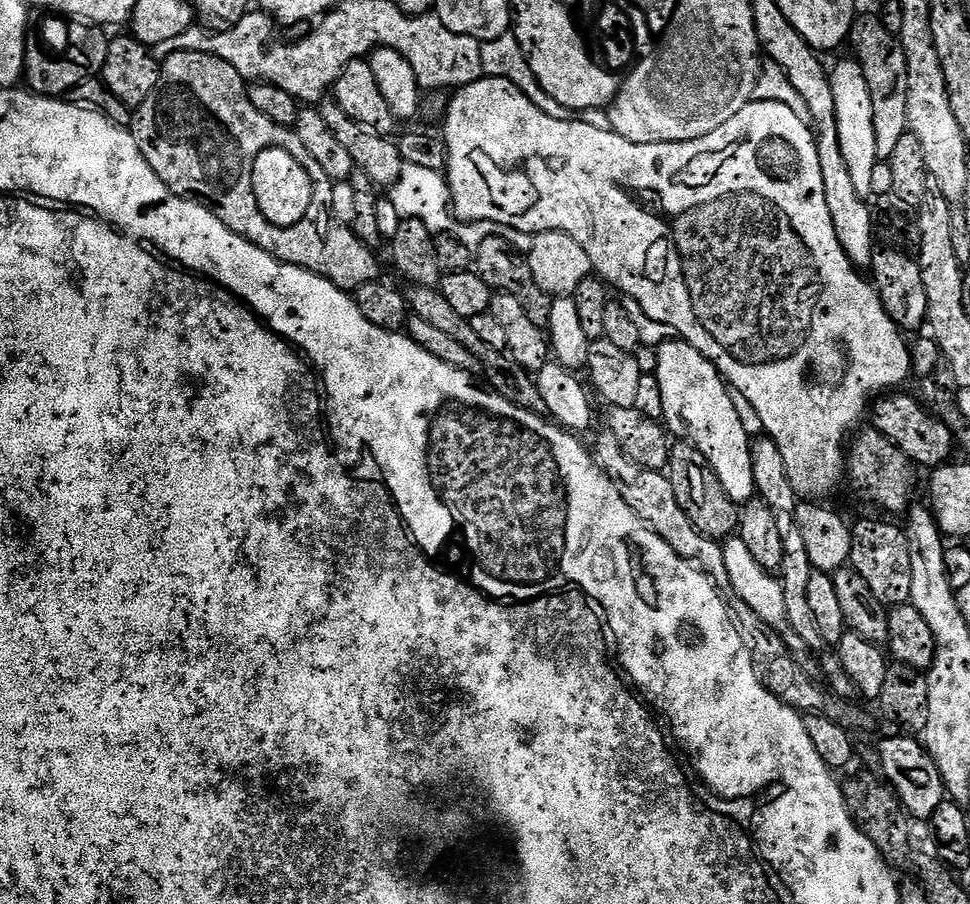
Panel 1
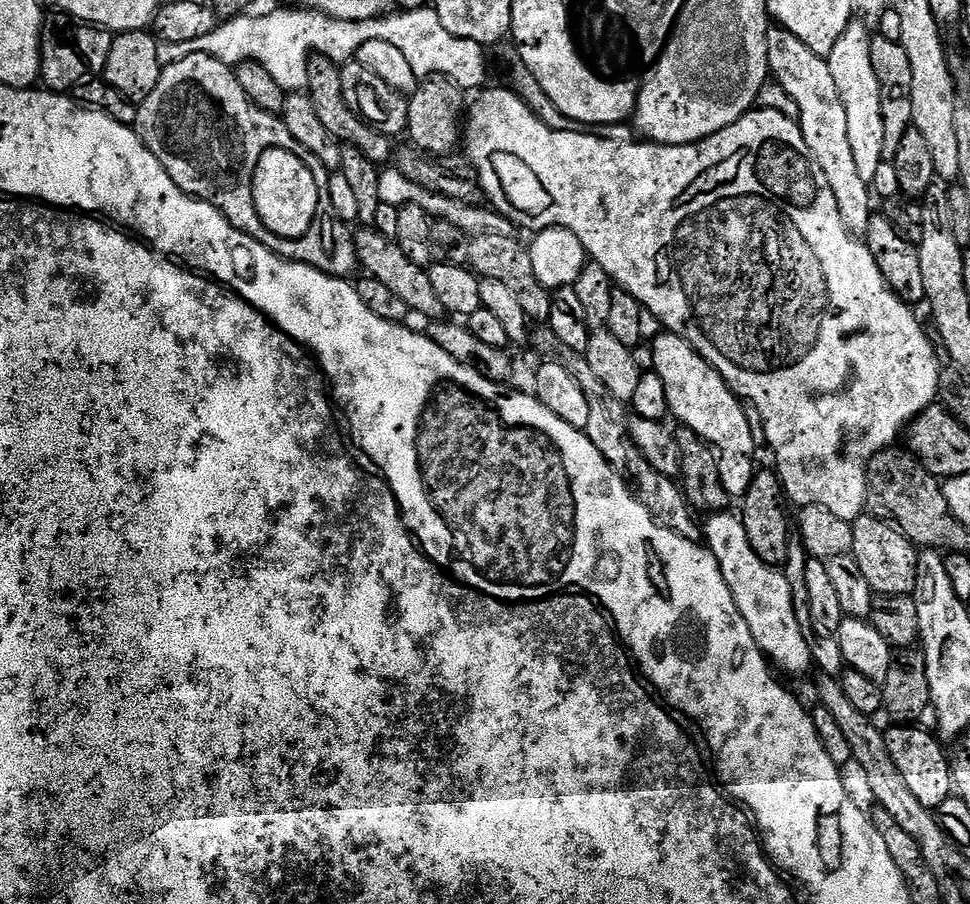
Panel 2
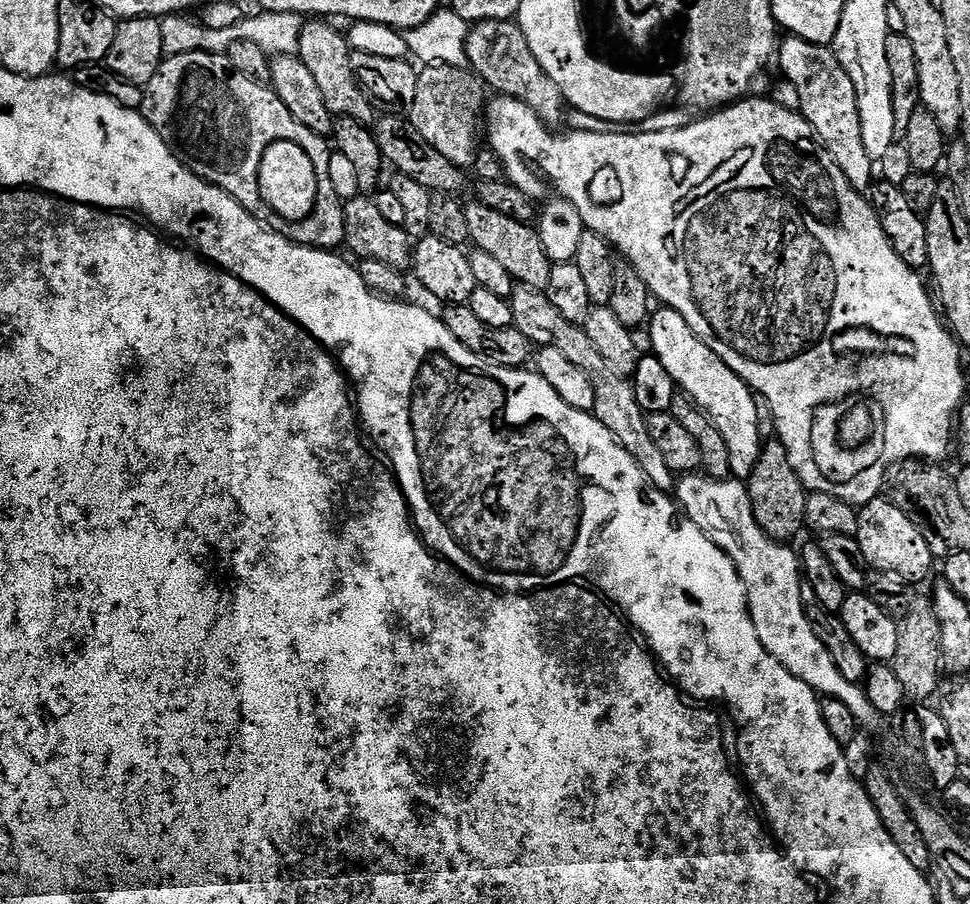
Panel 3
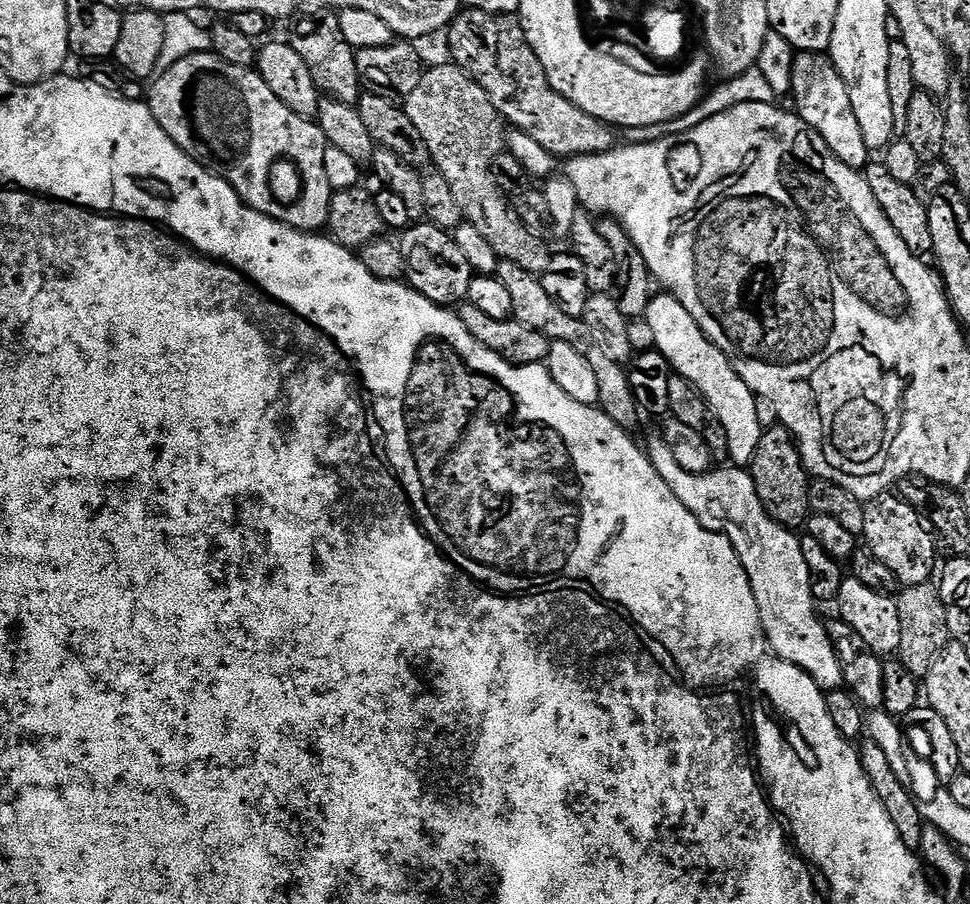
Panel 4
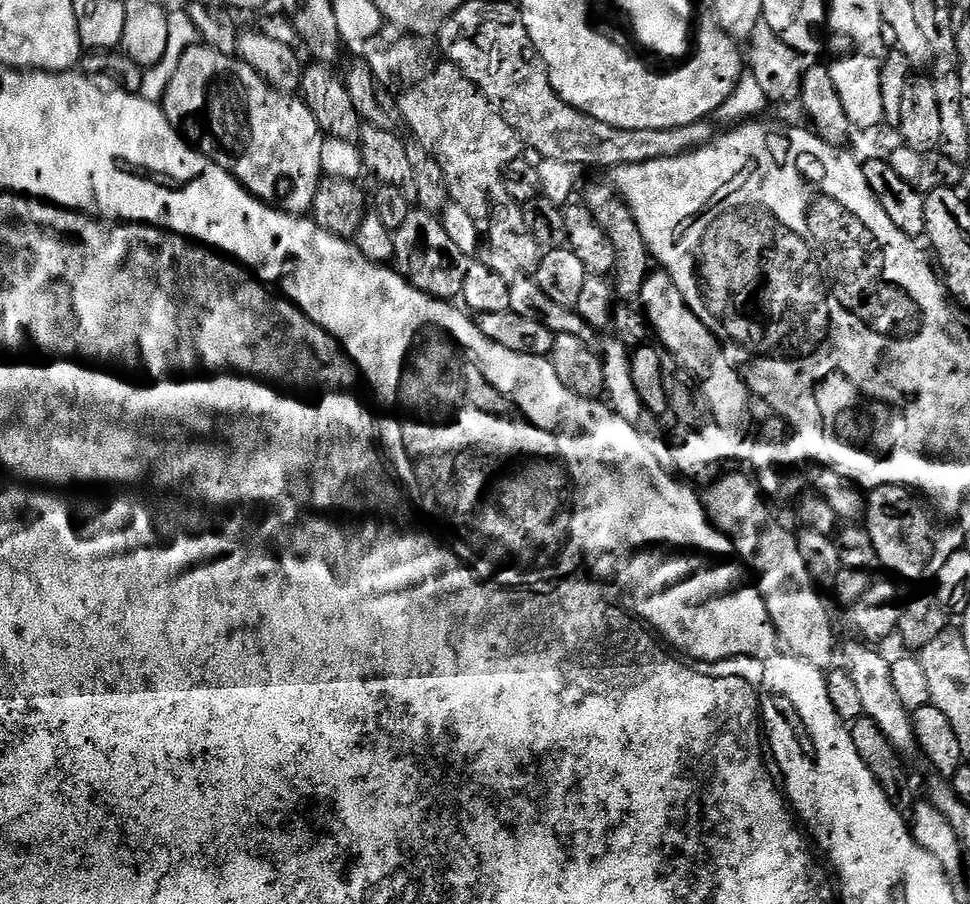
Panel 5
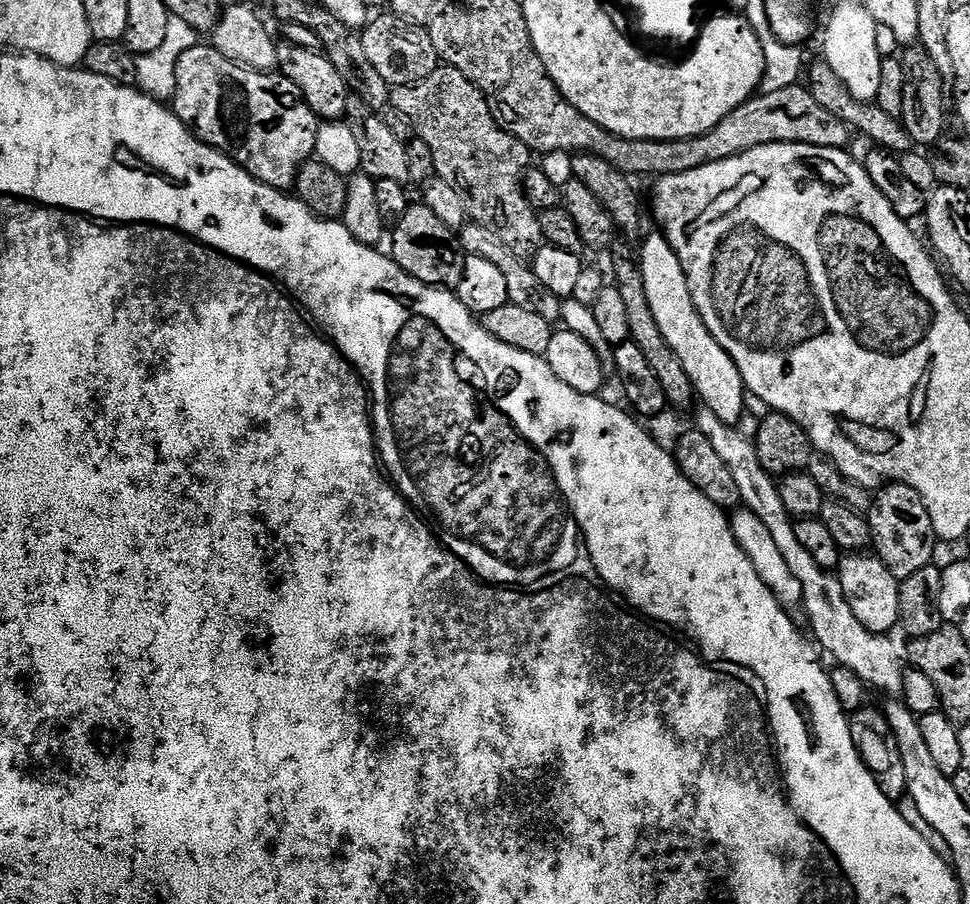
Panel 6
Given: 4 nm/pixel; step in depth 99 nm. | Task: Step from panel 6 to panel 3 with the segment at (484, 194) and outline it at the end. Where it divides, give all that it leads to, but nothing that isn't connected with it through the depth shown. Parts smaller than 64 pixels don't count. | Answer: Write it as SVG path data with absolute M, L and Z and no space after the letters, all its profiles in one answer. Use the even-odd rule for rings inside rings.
M438 63L428 67L432 68L418 75L418 91L414 94L414 106L406 113L407 119L454 166L471 169L482 148L482 125L486 120L485 85L468 68ZM473 202L470 206L468 204L463 209L463 216L469 227L469 241L502 262L502 266L510 270L513 281L528 284L532 288L547 289L554 265L542 246L539 231L531 223L516 221L513 216L499 213L497 209L479 202Z

